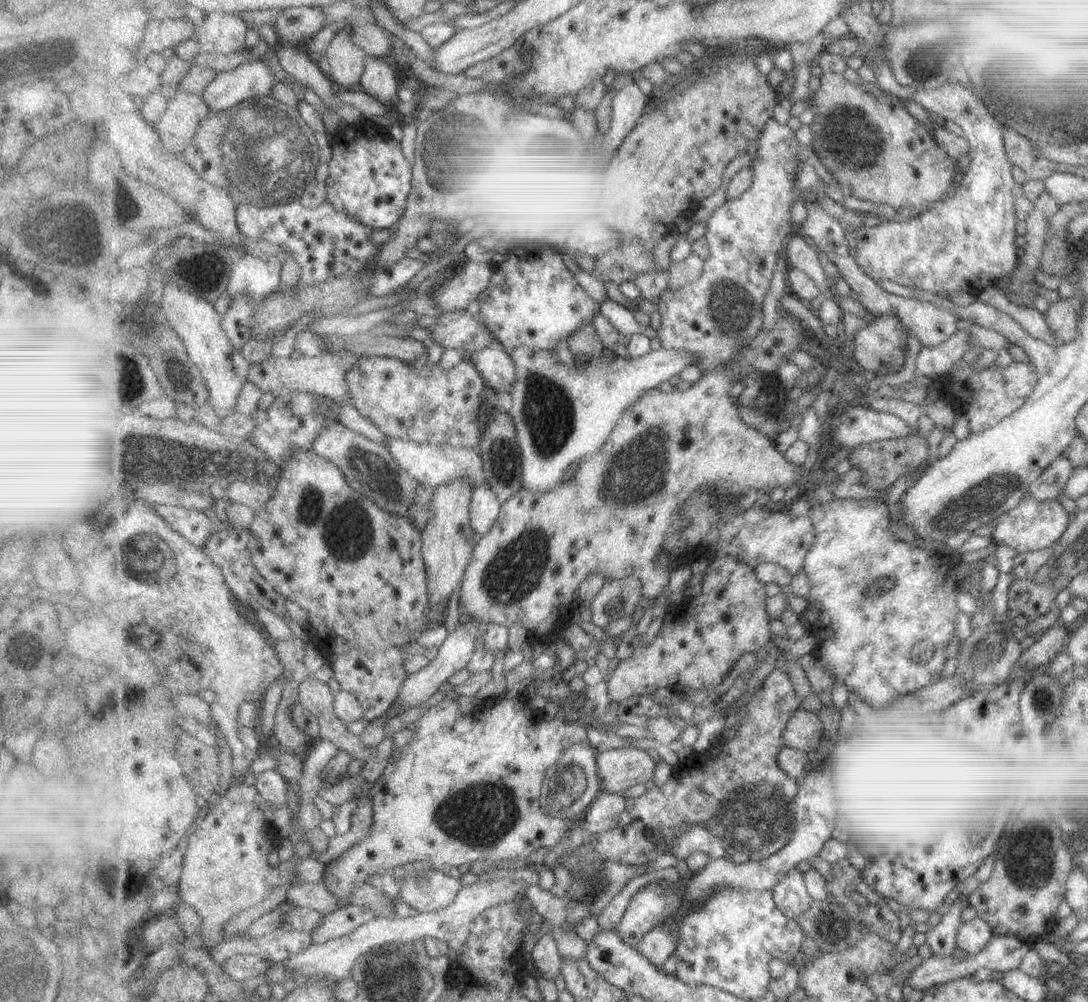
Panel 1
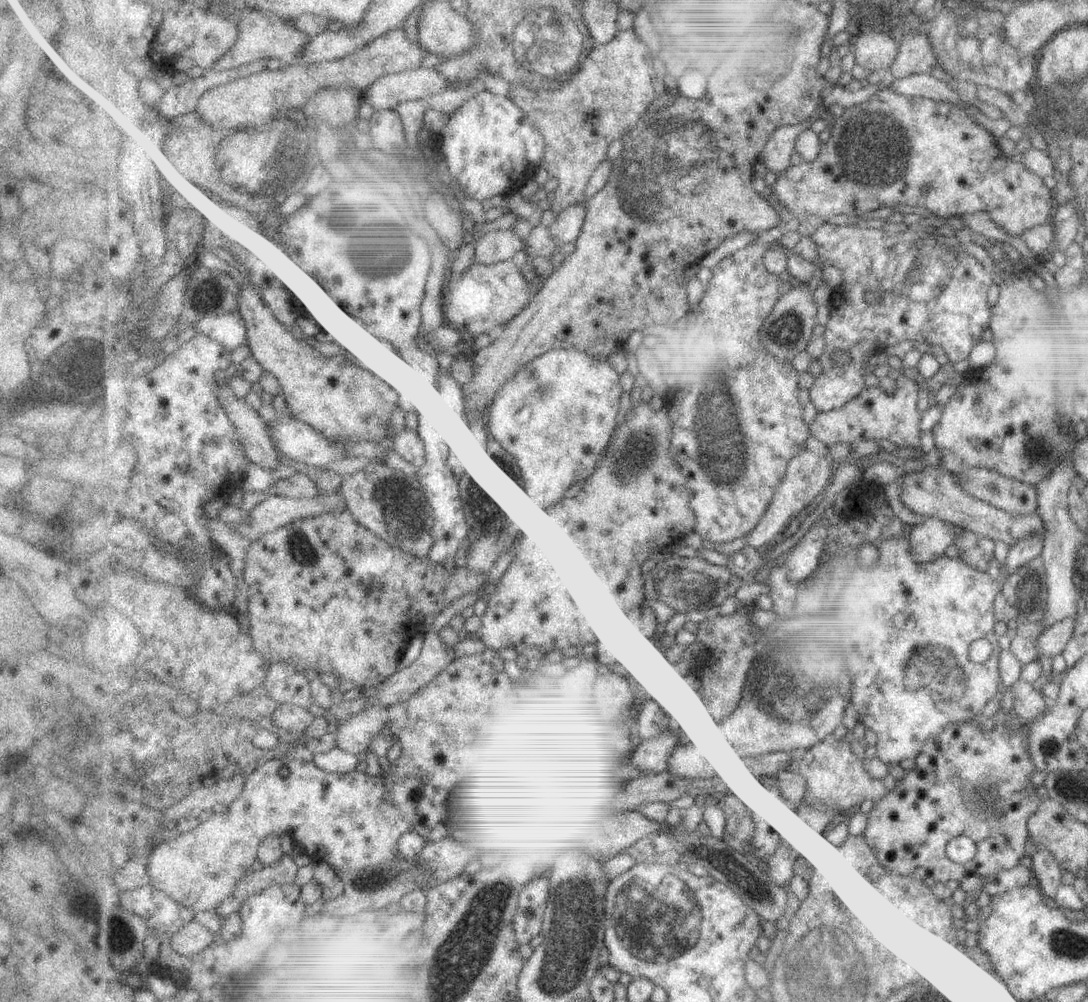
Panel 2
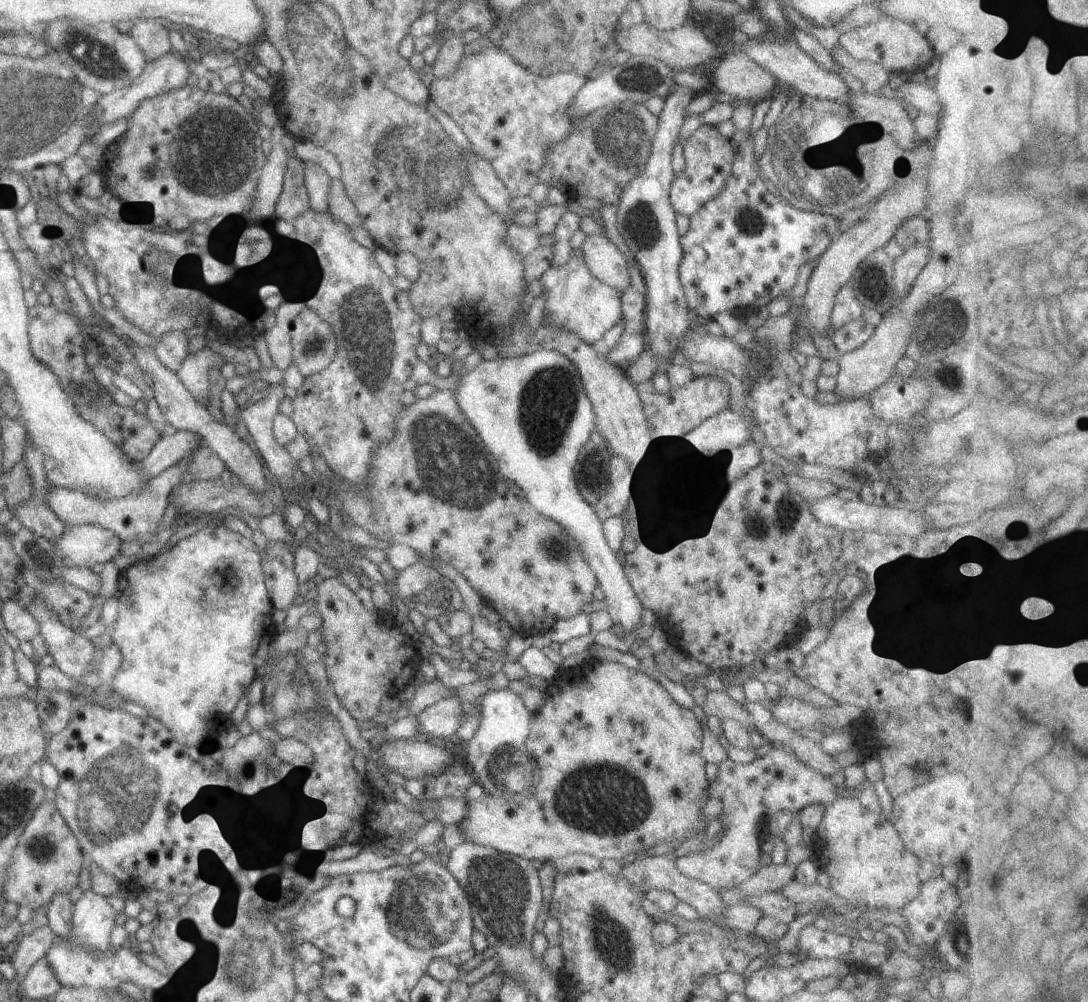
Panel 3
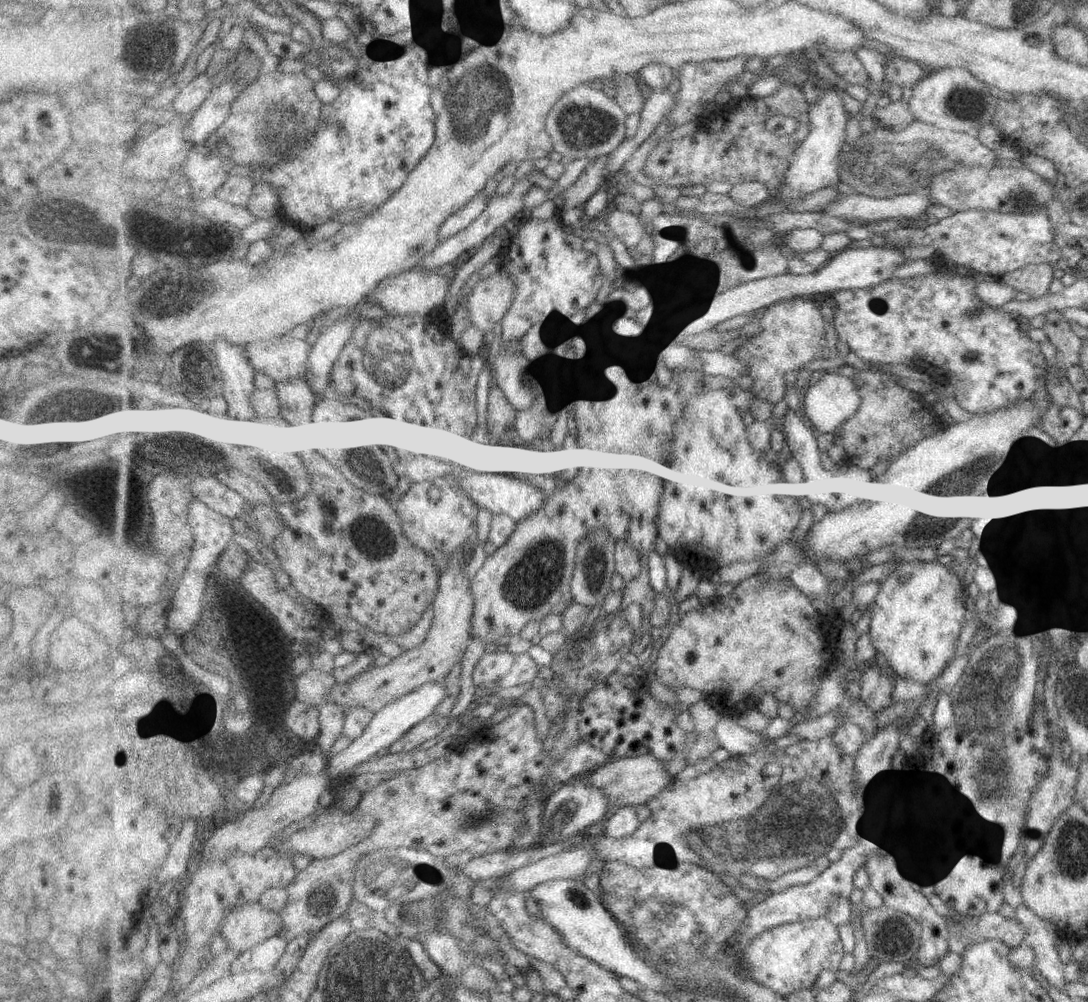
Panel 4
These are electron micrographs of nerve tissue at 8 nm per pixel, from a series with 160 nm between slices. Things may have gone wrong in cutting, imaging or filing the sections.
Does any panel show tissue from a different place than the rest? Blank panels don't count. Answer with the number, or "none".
none

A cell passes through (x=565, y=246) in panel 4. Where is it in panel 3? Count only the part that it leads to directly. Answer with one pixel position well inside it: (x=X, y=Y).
(x=573, y=301)

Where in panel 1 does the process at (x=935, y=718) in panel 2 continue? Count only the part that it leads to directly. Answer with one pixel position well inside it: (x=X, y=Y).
(x=867, y=639)

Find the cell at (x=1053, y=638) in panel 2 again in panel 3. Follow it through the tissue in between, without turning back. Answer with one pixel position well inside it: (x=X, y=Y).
(x=19, y=621)

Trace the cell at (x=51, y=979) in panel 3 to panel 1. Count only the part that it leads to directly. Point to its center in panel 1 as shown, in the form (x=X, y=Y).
(x=1030, y=989)

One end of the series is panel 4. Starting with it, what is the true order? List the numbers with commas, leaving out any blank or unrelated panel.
4, 1, 3, 2

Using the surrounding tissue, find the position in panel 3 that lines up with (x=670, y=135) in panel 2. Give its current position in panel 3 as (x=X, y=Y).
(x=422, y=140)

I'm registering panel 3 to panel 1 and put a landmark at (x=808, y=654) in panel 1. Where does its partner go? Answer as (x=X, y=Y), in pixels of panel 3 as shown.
(x=257, y=661)

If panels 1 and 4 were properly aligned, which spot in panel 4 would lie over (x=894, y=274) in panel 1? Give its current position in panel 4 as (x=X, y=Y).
(x=908, y=267)

